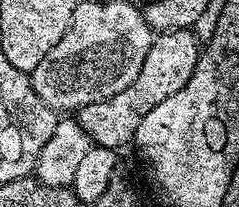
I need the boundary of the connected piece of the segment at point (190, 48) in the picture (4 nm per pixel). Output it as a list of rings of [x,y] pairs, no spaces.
[[[176,28],[173,32],[159,33],[146,54],[146,62],[142,62],[142,70],[138,70],[138,78],[134,78],[134,82],[130,82],[126,90],[102,102],[94,102],[79,109],[80,125],[85,134],[91,138],[93,145],[115,150],[122,149],[123,144],[131,145],[136,139],[138,122],[142,122],[142,118],[146,118],[146,114],[150,114],[150,110],[154,110],[158,102],[166,102],[170,94],[178,94],[178,90],[182,90],[186,82],[190,82],[190,74],[194,74],[194,66],[201,51],[195,31]]]

